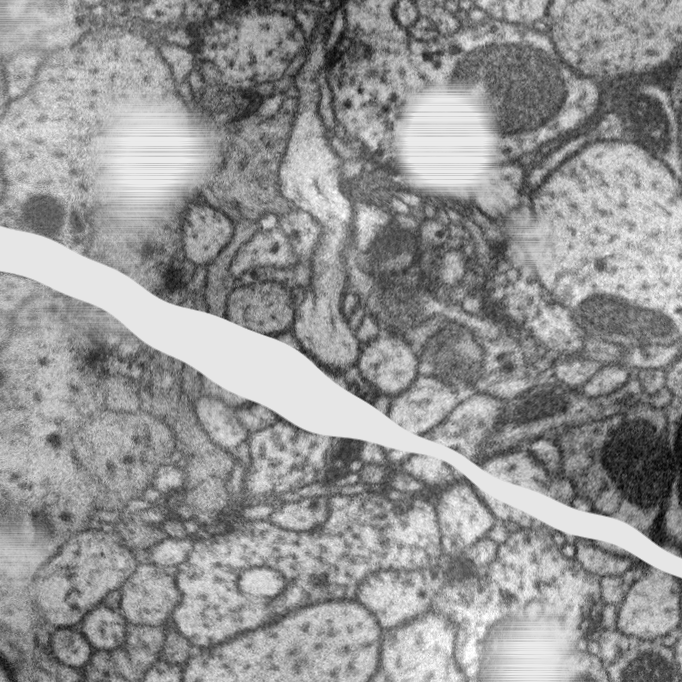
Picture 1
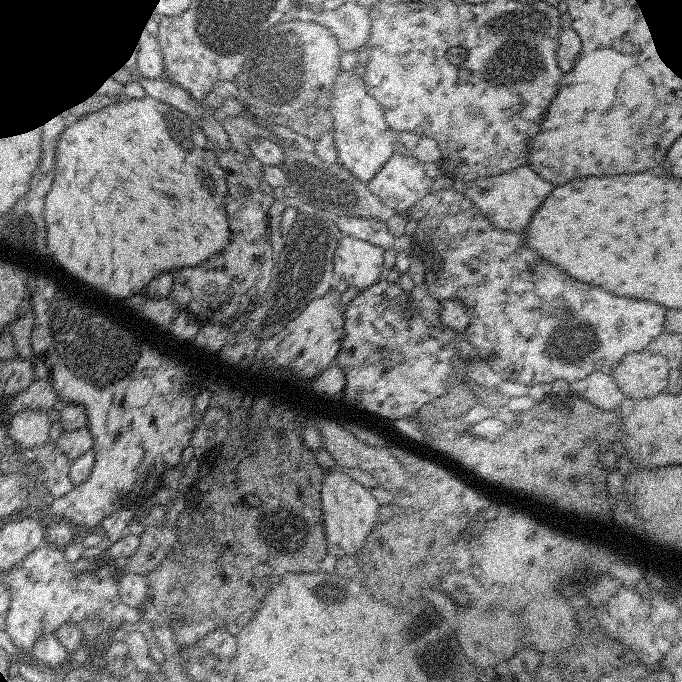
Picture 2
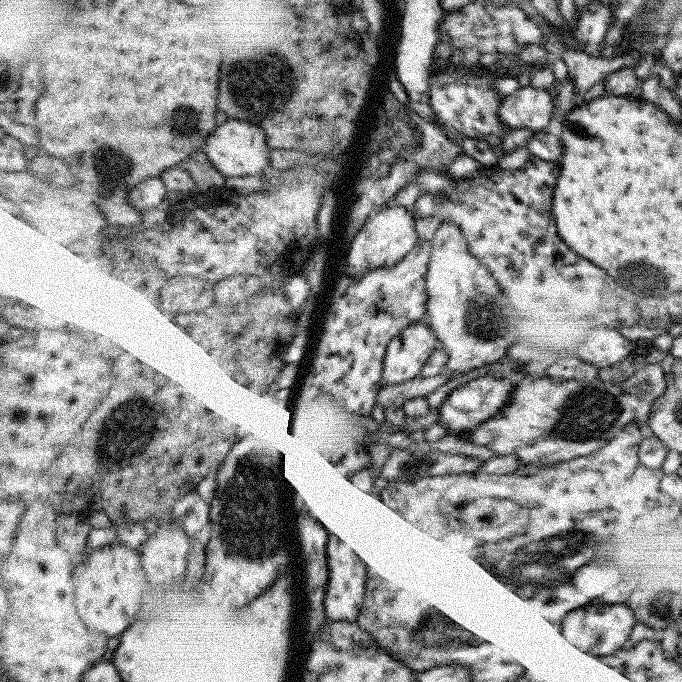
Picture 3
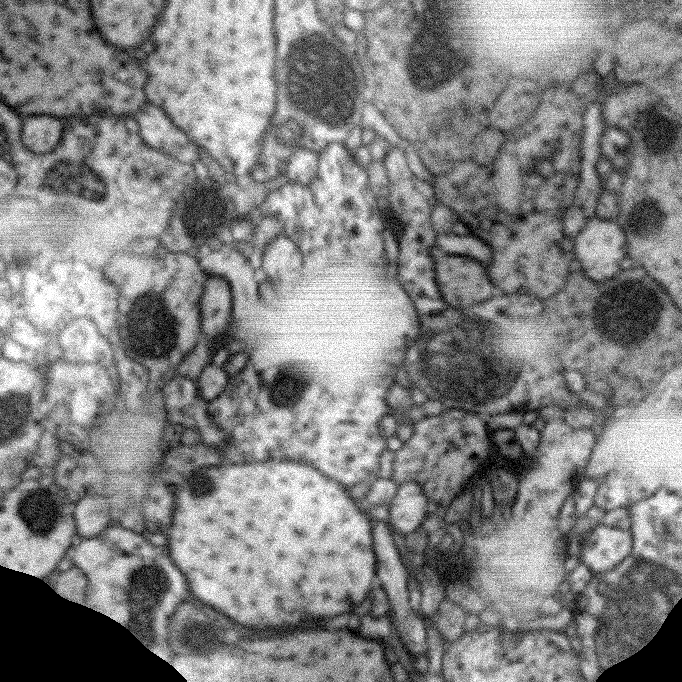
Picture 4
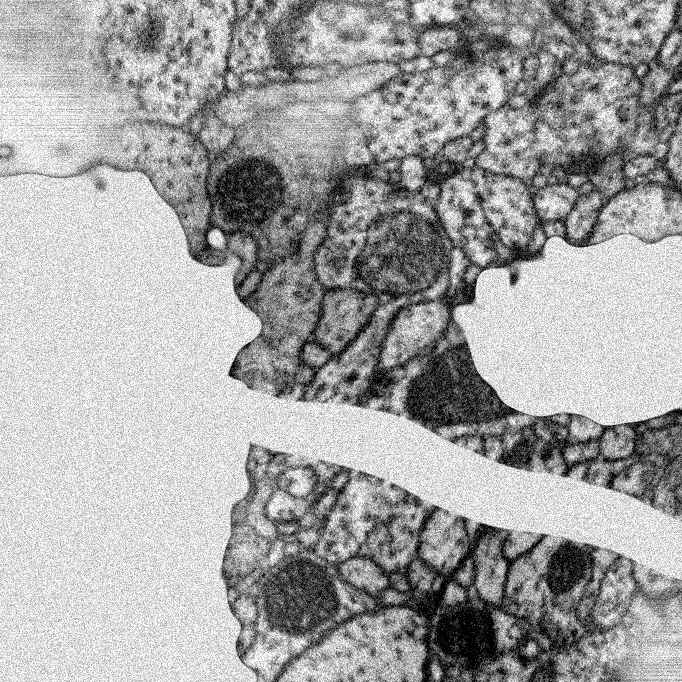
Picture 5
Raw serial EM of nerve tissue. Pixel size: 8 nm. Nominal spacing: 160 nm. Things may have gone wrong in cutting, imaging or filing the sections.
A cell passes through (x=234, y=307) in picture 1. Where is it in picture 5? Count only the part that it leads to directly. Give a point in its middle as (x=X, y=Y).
(x=346, y=313)

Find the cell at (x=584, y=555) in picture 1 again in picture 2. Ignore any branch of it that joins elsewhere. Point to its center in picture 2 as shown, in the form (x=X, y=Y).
(x=346, y=20)

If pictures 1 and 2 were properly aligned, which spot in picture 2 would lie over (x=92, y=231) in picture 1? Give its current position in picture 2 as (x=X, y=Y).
(x=423, y=609)

